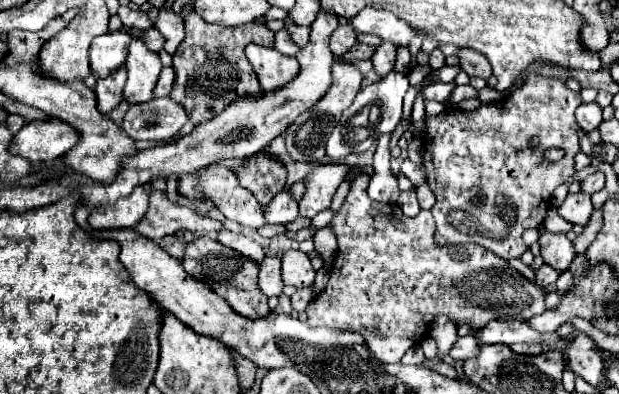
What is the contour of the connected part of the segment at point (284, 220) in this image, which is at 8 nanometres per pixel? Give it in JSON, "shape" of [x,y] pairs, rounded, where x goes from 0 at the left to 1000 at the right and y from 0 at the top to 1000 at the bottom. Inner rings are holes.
{"shape":[[[457,480],[431,515],[428,556],[435,571],[464,571],[483,546],[480,530],[480,510],[470,500],[467,480]]]}

